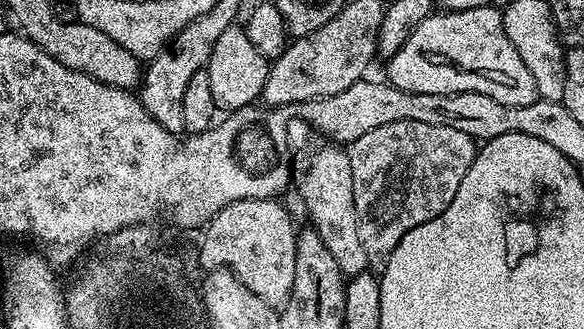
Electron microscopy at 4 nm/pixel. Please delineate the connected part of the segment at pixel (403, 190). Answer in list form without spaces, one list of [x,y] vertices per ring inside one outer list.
[[[396,120],[396,124],[384,124],[380,128],[372,128],[372,132],[364,132],[360,140],[349,143],[348,153],[352,164],[352,192],[358,221],[356,232],[360,232],[360,244],[364,244],[364,252],[368,252],[369,269],[381,272],[396,244],[400,244],[400,240],[404,240],[412,228],[428,224],[428,220],[440,216],[444,208],[452,204],[468,168],[472,168],[476,142],[456,128],[420,124],[420,120]]]

